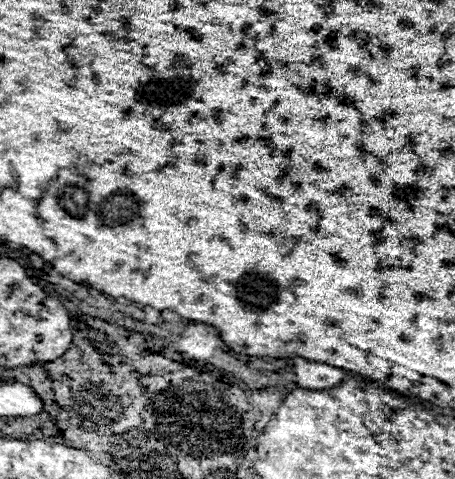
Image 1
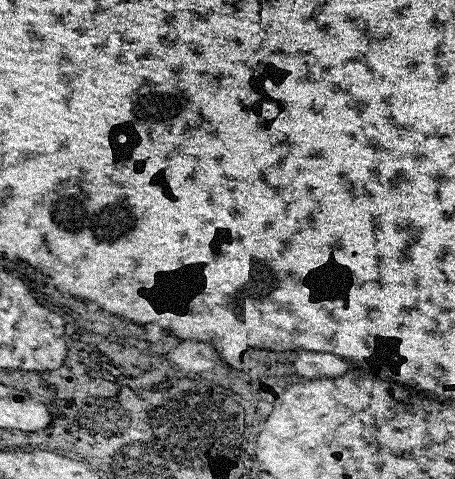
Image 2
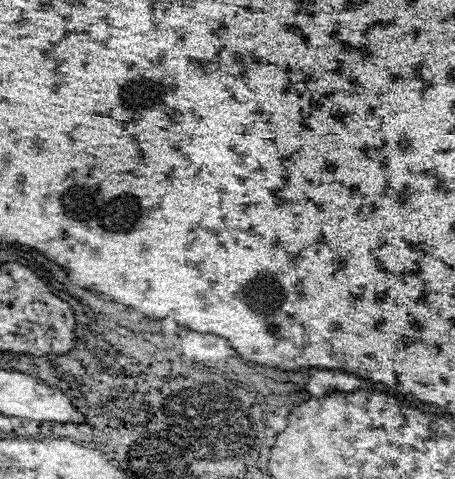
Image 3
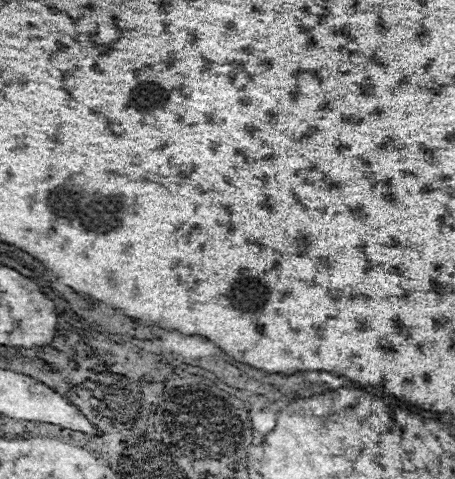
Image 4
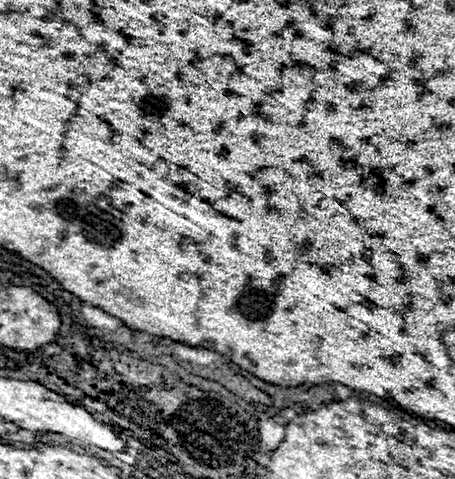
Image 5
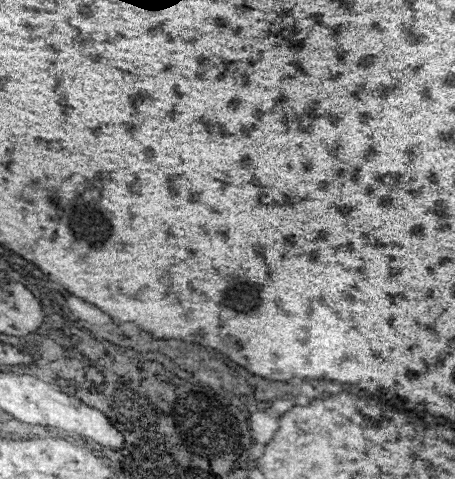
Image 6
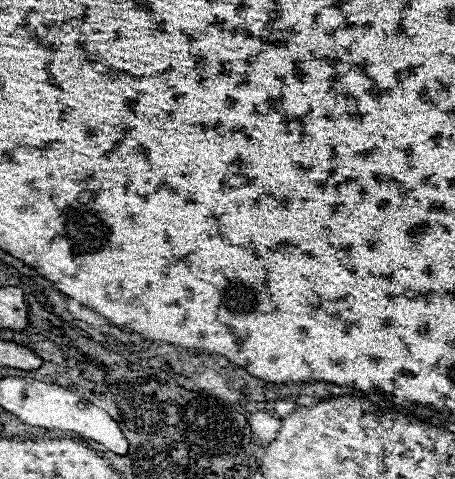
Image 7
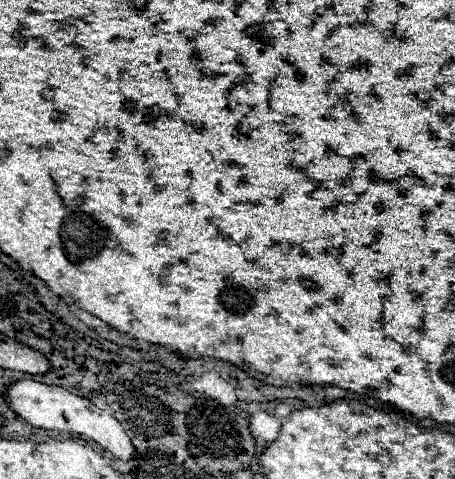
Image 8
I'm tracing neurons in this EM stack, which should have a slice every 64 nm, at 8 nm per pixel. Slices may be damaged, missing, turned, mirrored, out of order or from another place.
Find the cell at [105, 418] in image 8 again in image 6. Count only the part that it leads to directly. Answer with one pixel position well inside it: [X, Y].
[28, 399]

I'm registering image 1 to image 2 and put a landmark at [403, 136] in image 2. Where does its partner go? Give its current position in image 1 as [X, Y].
[402, 149]

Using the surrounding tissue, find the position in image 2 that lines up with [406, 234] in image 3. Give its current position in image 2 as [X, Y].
[395, 219]

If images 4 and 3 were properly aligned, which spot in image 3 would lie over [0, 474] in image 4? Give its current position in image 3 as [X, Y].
[12, 476]

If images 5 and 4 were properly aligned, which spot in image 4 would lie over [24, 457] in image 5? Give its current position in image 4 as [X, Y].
[15, 449]

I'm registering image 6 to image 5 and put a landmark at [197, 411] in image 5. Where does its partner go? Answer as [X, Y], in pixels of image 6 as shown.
[188, 403]

